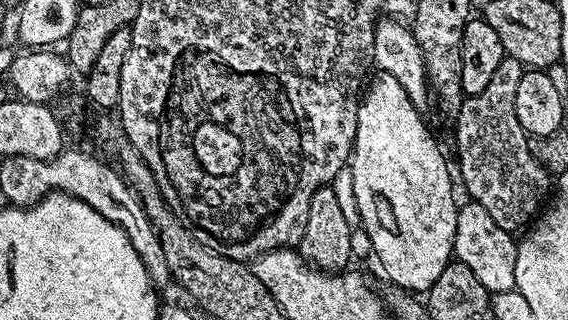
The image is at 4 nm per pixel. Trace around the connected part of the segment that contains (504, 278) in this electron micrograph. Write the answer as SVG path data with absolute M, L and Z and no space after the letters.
M471 200L465 203L465 206L463 203L456 212L456 231L452 245L455 261L466 264L466 268L470 268L477 283L485 291L499 292L513 289L516 285L514 272L516 271L517 239L509 231L500 228L494 216L490 216L490 212L482 208L482 204Z

